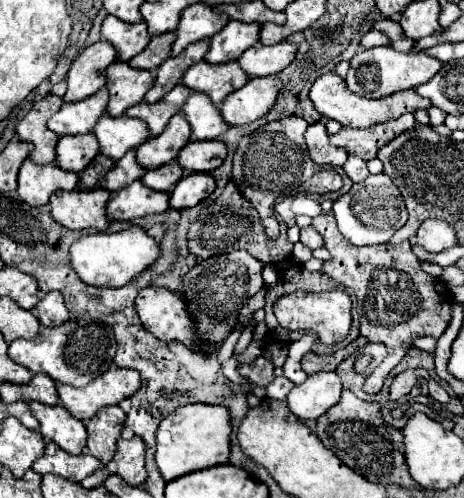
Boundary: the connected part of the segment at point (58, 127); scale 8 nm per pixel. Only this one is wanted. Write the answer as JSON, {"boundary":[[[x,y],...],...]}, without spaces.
{"boundary":[[[100,88],[96,94],[76,104],[62,104],[62,108],[48,120],[48,128],[58,136],[64,134],[88,134],[96,120],[104,114],[108,102],[108,90]]]}

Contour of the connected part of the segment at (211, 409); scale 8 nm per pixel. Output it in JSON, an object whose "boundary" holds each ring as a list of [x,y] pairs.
{"boundary":[[[188,404],[166,416],[156,432],[154,462],[164,482],[180,478],[184,474],[220,466],[228,462],[230,454],[230,414],[224,406]]]}

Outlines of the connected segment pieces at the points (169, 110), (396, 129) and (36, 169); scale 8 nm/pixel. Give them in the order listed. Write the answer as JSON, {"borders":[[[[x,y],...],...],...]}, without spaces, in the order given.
{"borders":[[[[176,84],[162,100],[148,104],[148,102],[140,102],[132,108],[128,108],[124,114],[132,116],[132,118],[140,118],[148,124],[148,130],[152,136],[160,136],[162,130],[166,128],[168,120],[180,112],[184,100],[190,96],[190,90],[182,84]]],[[[404,114],[396,120],[388,120],[384,124],[376,124],[370,128],[342,128],[338,134],[330,136],[330,142],[338,148],[344,148],[348,154],[360,156],[362,160],[376,158],[376,152],[394,140],[400,132],[406,132],[414,124],[414,114]]],[[[24,160],[18,174],[18,196],[30,206],[48,204],[50,194],[58,190],[74,190],[78,184],[78,174],[64,172],[56,164],[38,166],[30,160]]]]}

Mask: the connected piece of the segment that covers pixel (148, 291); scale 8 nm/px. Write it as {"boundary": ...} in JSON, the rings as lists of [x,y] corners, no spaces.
{"boundary":[[[158,286],[142,288],[136,296],[136,310],[142,326],[150,330],[156,338],[166,342],[178,340],[184,342],[190,350],[198,352],[194,326],[180,294]]]}

